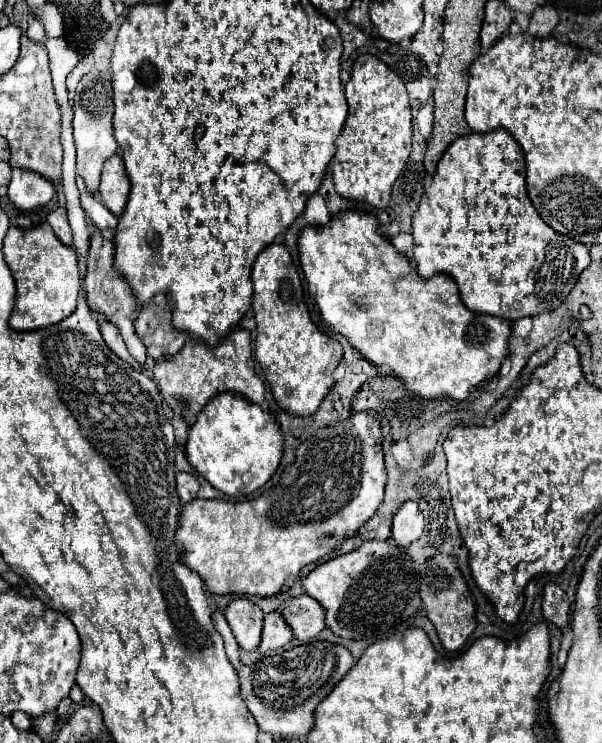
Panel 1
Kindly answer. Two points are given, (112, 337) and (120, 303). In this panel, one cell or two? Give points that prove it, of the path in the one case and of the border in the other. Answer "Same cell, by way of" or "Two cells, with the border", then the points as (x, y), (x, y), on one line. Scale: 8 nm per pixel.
Two cells, with the border (99, 319), (116, 325), (120, 330), (130, 355), (144, 365)

